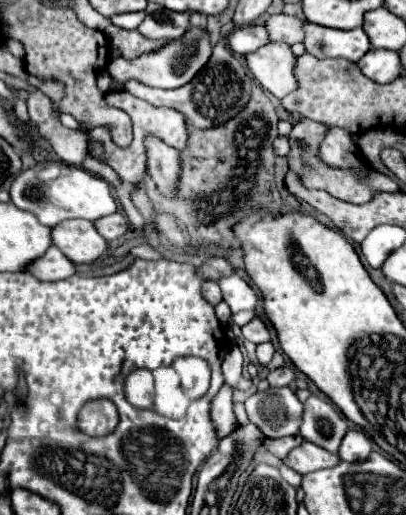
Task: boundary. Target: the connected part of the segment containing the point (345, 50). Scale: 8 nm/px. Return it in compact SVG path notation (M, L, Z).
M306 21L304 47L306 47L306 53L318 59L340 57L348 61L358 61L366 51L370 51L372 45L362 27L354 31L334 31L330 27L318 27Z

